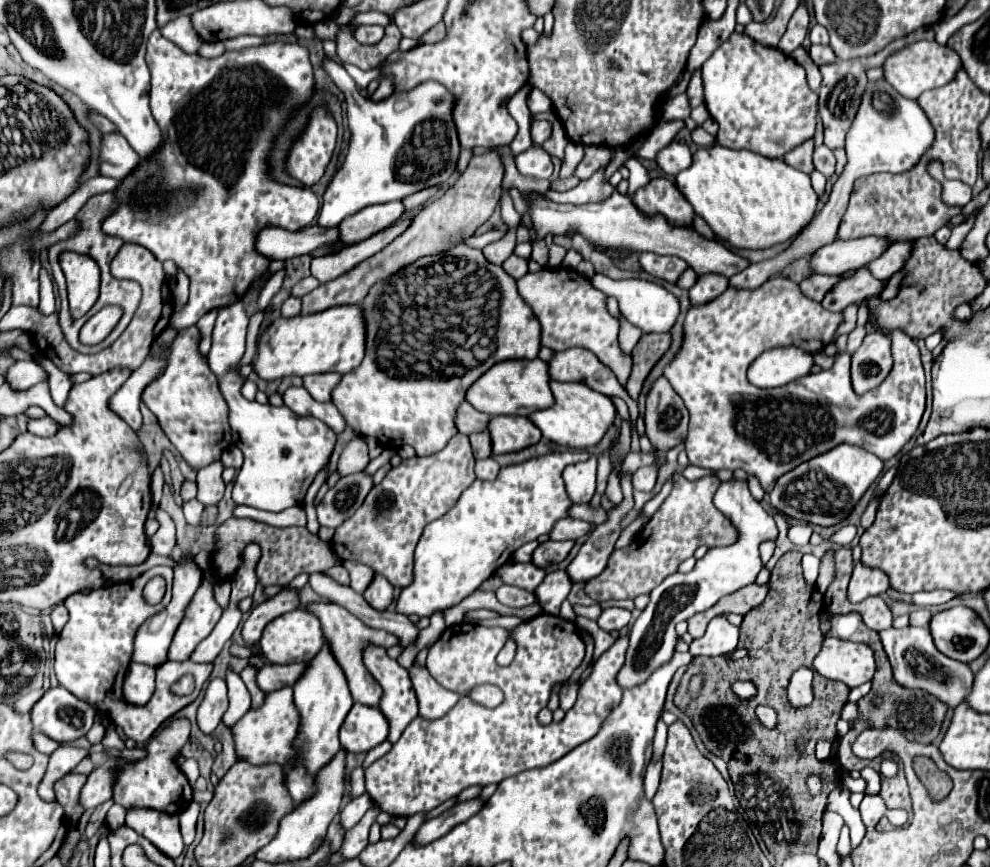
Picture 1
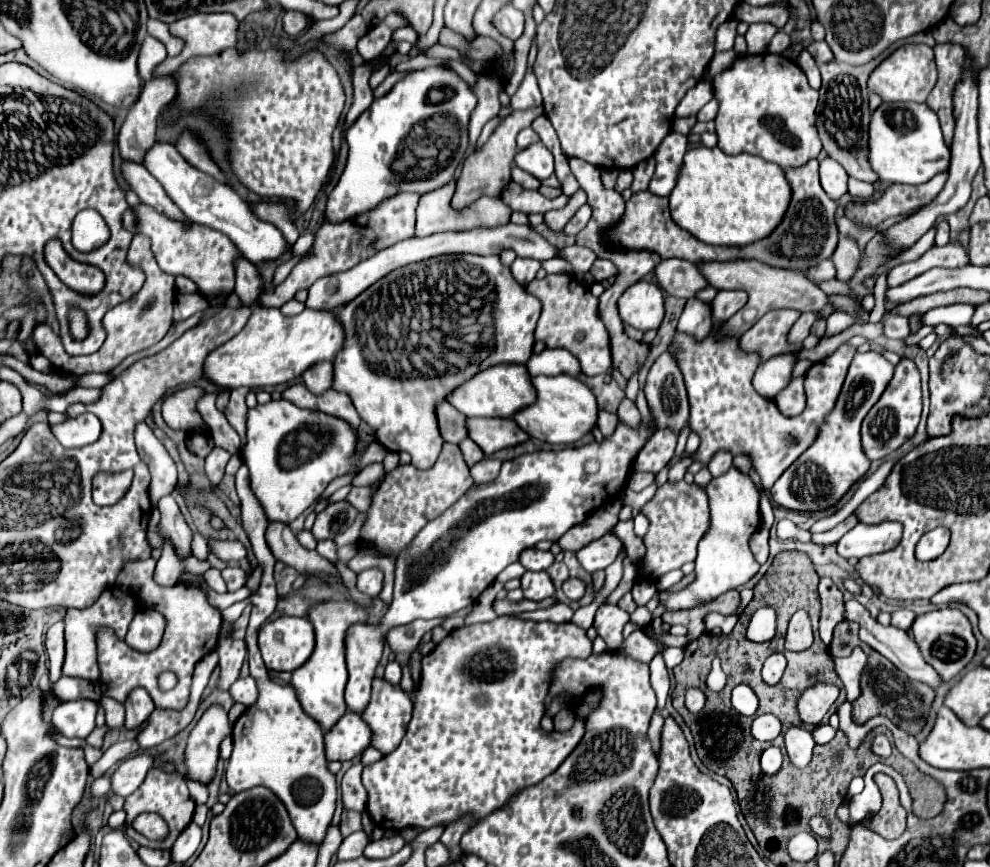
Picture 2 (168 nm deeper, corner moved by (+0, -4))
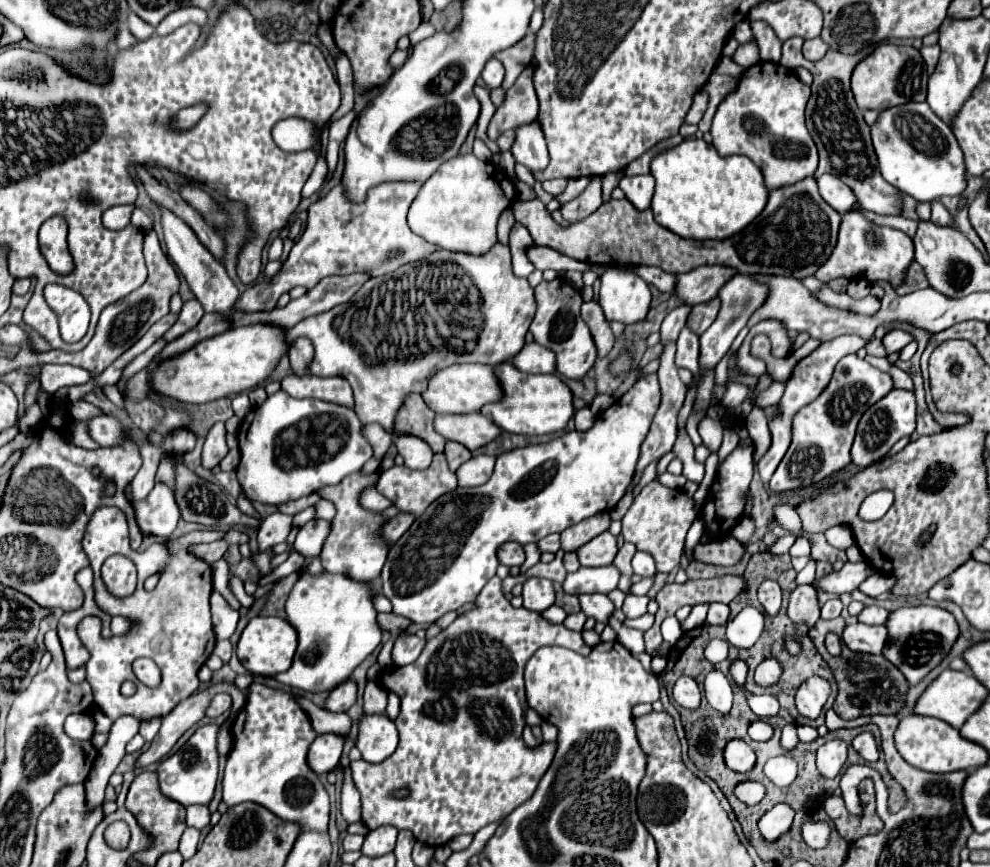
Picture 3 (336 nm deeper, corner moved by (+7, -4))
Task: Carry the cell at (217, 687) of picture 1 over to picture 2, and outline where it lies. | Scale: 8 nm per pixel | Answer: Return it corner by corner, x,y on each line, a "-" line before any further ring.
210,705
194,725
186,745
188,777
210,783
216,771
220,741
230,735
230,723
222,705

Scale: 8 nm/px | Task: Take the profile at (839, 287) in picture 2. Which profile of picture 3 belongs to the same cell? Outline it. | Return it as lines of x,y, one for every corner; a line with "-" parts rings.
807,177
791,187
771,191
763,213
759,213
759,217
747,225
743,233
729,237
727,241
683,239
661,227
653,219
651,209
639,213
627,199
609,199
583,221
569,223
567,227
555,223
539,199
517,199
511,209
515,219
529,229
535,245
551,247
571,259
591,265
647,265
675,275
693,271
699,265
727,265
745,275
767,273
803,279
813,275
823,265
823,261
827,261
837,243
837,231
841,223
841,215
821,199
813,177

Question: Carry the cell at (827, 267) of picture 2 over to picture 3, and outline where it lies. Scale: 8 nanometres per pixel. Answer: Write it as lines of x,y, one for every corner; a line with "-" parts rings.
853,209
843,215
839,227
839,239
841,239
841,249
835,249
831,257
815,273
815,277
823,283
833,281
837,277
847,277
847,279
857,277
869,283
887,281
891,283
893,289
897,289
905,281
909,265
915,261
913,239
907,233
887,225
873,223
859,209

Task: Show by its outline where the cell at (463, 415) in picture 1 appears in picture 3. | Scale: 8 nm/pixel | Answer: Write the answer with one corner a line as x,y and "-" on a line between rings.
411,393
411,397
407,397
405,405
399,409
399,413
395,417
393,433
419,437
425,443
429,443
433,453
443,453
443,447
447,441
439,433
435,433
433,417
435,417
435,413
431,409
427,409
421,395

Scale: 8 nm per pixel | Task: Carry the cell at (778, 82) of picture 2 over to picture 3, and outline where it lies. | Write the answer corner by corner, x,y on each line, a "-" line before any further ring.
755,63
749,67
743,77
739,79
737,89
727,95
711,125
711,135
713,135
713,147
723,155
747,155
763,173
763,177
769,181
767,189
779,189
793,185
795,181
803,181
803,177
811,177
817,171
817,147
805,127
805,105
809,99
811,91
809,85
805,85
791,69
775,63

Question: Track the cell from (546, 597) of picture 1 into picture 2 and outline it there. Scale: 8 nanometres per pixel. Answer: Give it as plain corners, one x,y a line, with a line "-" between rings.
566,579
566,581
562,583
562,591
564,591
566,597
570,597
570,599
580,599
580,597
584,595
584,589
586,589
586,585
584,585
580,579

